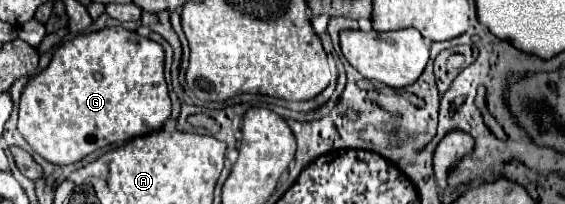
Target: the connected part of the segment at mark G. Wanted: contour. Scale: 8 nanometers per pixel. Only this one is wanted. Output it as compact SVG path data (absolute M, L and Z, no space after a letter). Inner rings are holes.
M114 26L100 32L80 34L74 40L62 44L54 52L48 68L28 80L20 98L18 130L32 146L32 150L38 152L44 160L66 166L76 164L84 156L114 142L148 136L160 130L168 118L170 96L164 80L164 48L136 32Z

